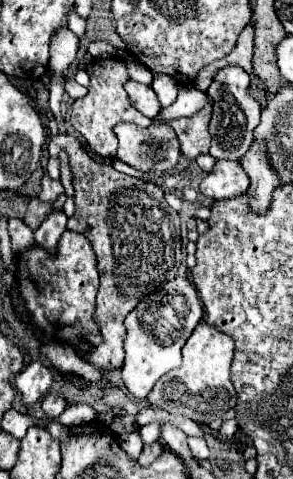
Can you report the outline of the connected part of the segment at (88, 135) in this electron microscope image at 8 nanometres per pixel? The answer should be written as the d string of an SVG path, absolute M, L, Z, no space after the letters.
M119 58L97 60L97 62L89 64L85 70L91 78L91 86L89 86L89 92L85 98L73 102L71 122L93 152L97 152L103 158L115 158L119 142L115 140L113 128L117 124L131 122L137 126L149 126L153 122L147 116L143 116L137 108L133 108L131 100L127 100L127 92L123 90L123 82L129 80L129 72L127 72L127 64L123 60L119 60Z

